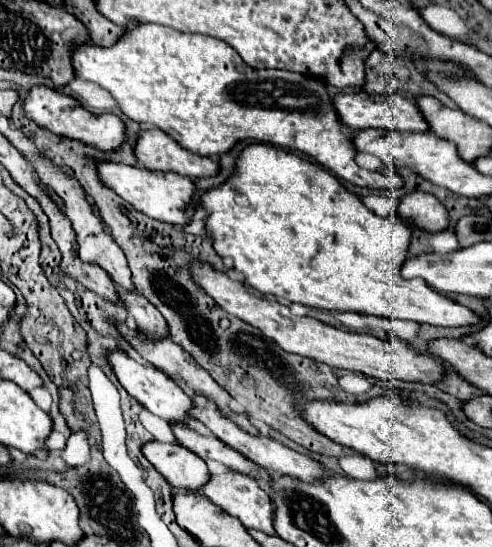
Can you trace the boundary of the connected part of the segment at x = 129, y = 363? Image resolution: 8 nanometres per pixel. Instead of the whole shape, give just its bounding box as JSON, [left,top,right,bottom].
[106,351,192,421]

